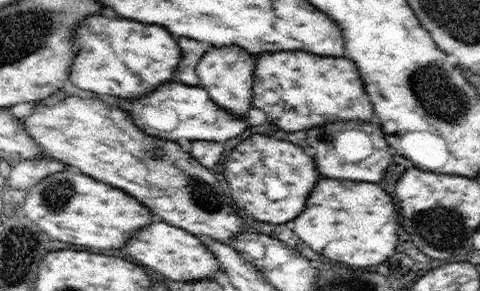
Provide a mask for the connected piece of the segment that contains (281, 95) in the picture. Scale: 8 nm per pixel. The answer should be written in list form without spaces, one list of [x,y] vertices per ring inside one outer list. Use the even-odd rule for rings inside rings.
[[[276,51],[258,55],[255,72],[253,73],[253,106],[262,109],[272,123],[286,131],[312,129],[316,125],[326,125],[337,121],[368,121],[376,120],[372,102],[364,89],[356,64],[345,56],[326,57],[326,55],[310,55],[304,51]],[[272,91],[278,97],[278,103],[270,105],[262,101],[262,93]]]

